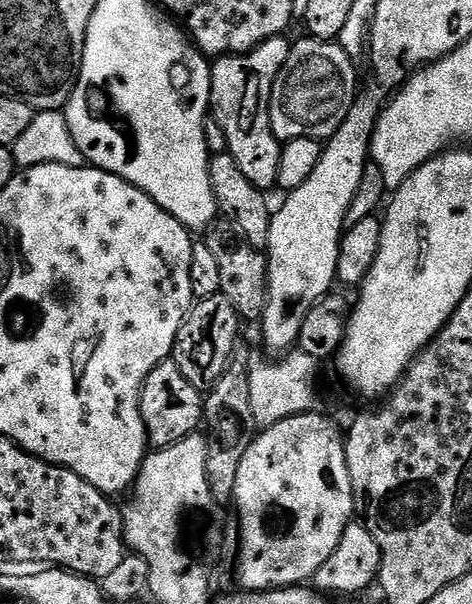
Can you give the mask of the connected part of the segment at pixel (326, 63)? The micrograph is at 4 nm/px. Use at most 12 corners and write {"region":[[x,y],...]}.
{"region":[[337,41],[291,45],[270,97],[279,142],[325,140],[360,94]]}

